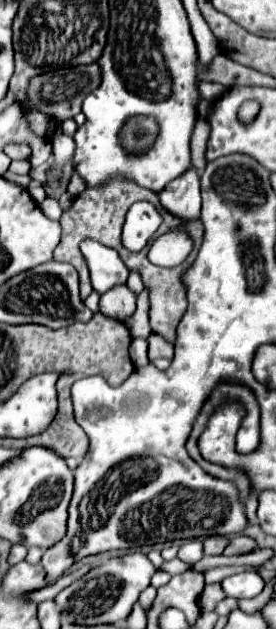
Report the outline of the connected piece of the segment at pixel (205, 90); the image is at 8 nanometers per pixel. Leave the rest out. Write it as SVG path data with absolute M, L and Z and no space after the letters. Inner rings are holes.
M198 82L198 92L201 99L212 100L225 92L225 87L215 82Z

